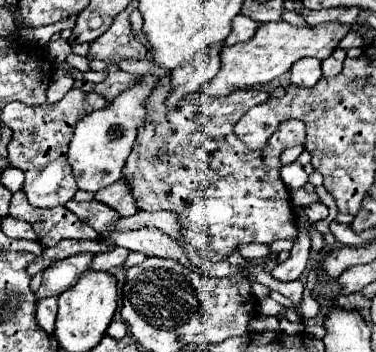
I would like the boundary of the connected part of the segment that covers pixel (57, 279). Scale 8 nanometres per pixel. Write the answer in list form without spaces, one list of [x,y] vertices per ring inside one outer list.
[[[74,254],[48,266],[44,270],[44,280],[40,290],[36,292],[36,298],[56,296],[68,290],[70,286],[74,286],[74,282],[78,280],[78,274],[82,274],[92,264],[94,256],[96,254]]]

